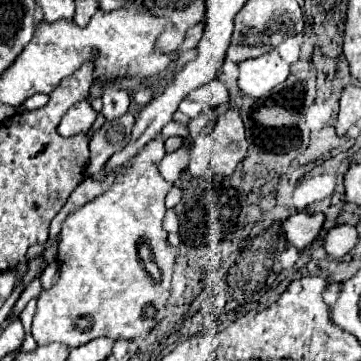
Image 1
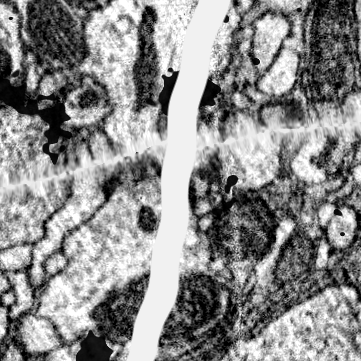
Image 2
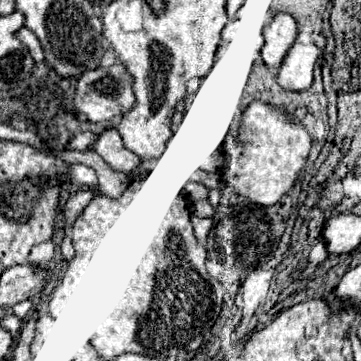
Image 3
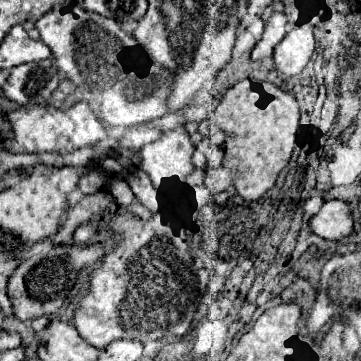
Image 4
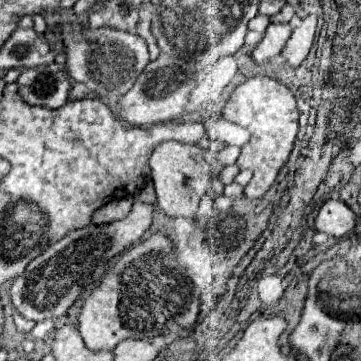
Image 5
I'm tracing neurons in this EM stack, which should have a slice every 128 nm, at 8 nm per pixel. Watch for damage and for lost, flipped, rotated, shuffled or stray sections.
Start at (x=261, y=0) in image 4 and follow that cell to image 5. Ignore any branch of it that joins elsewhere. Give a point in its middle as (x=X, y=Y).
(x=269, y=7)

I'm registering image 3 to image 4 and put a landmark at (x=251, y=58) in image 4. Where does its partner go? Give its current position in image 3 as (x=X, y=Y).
(x=263, y=65)

